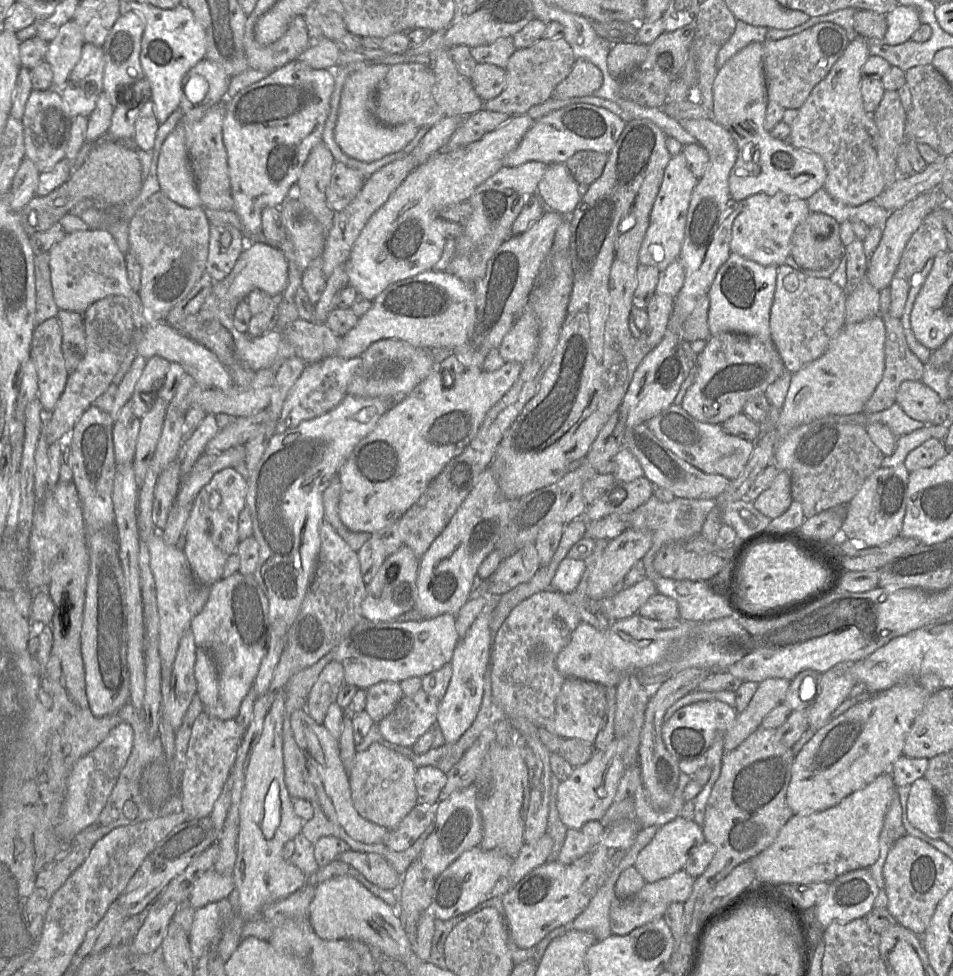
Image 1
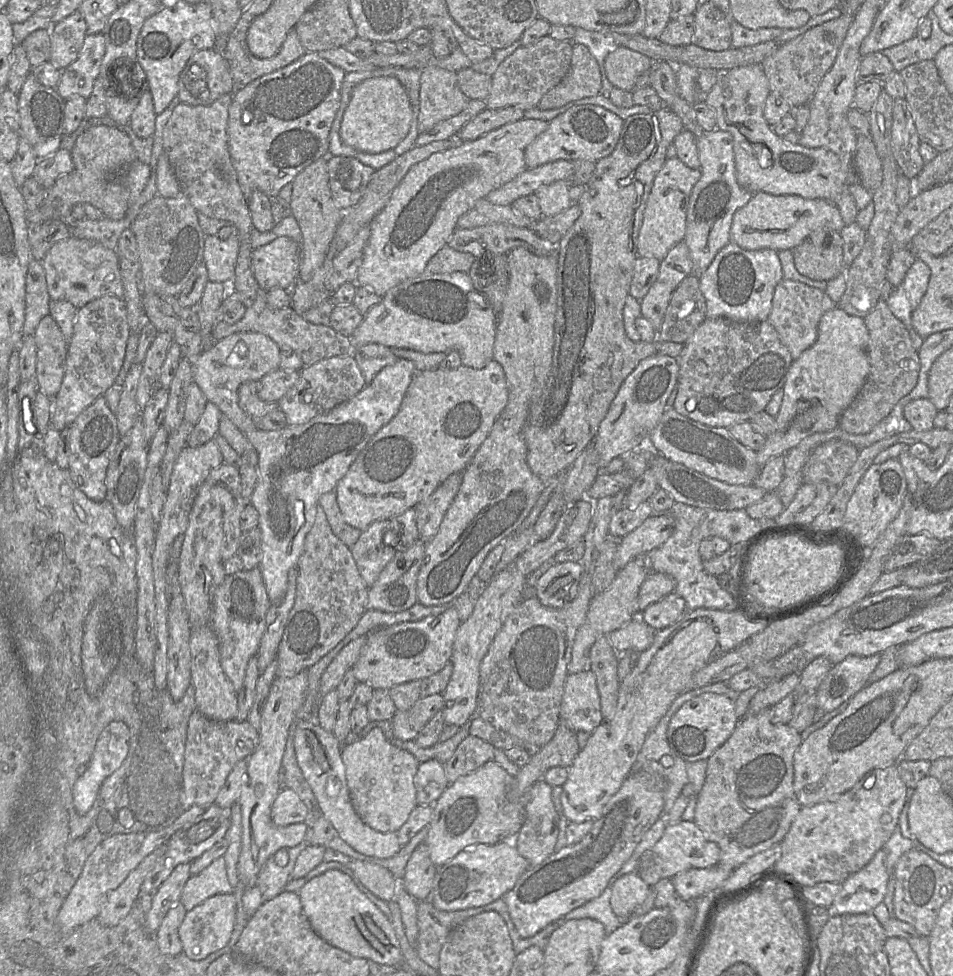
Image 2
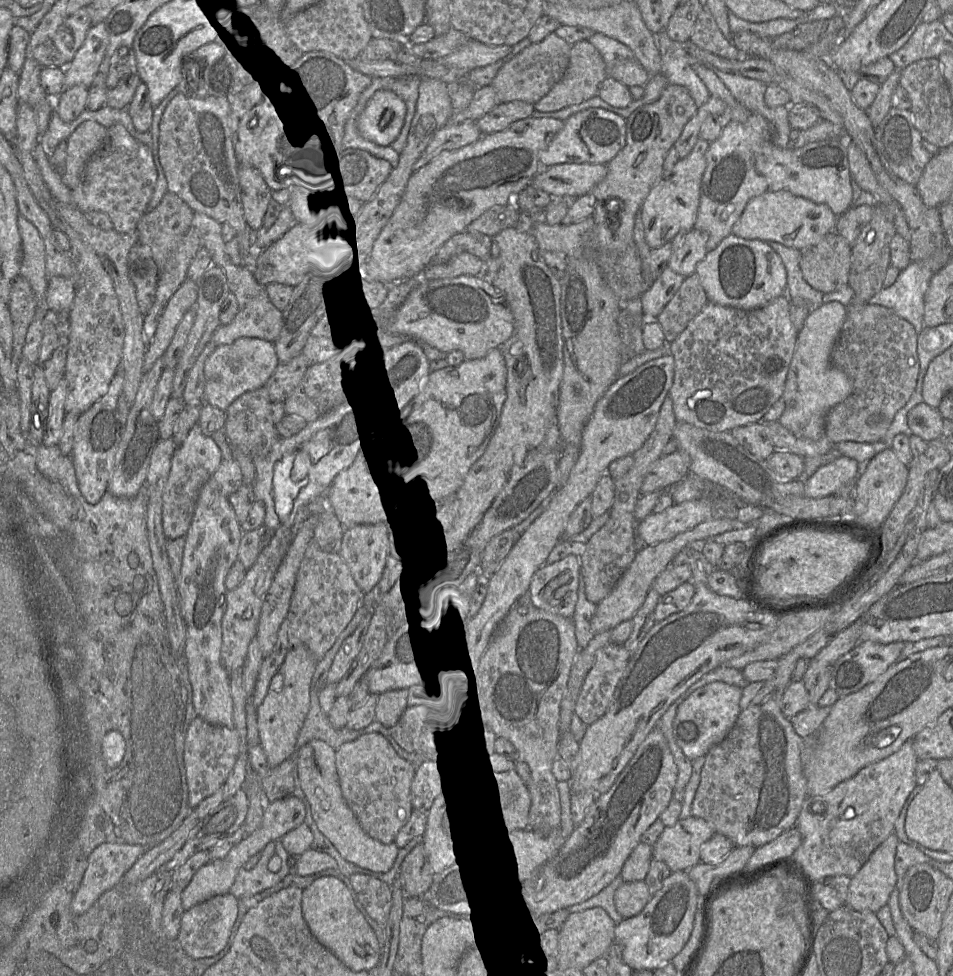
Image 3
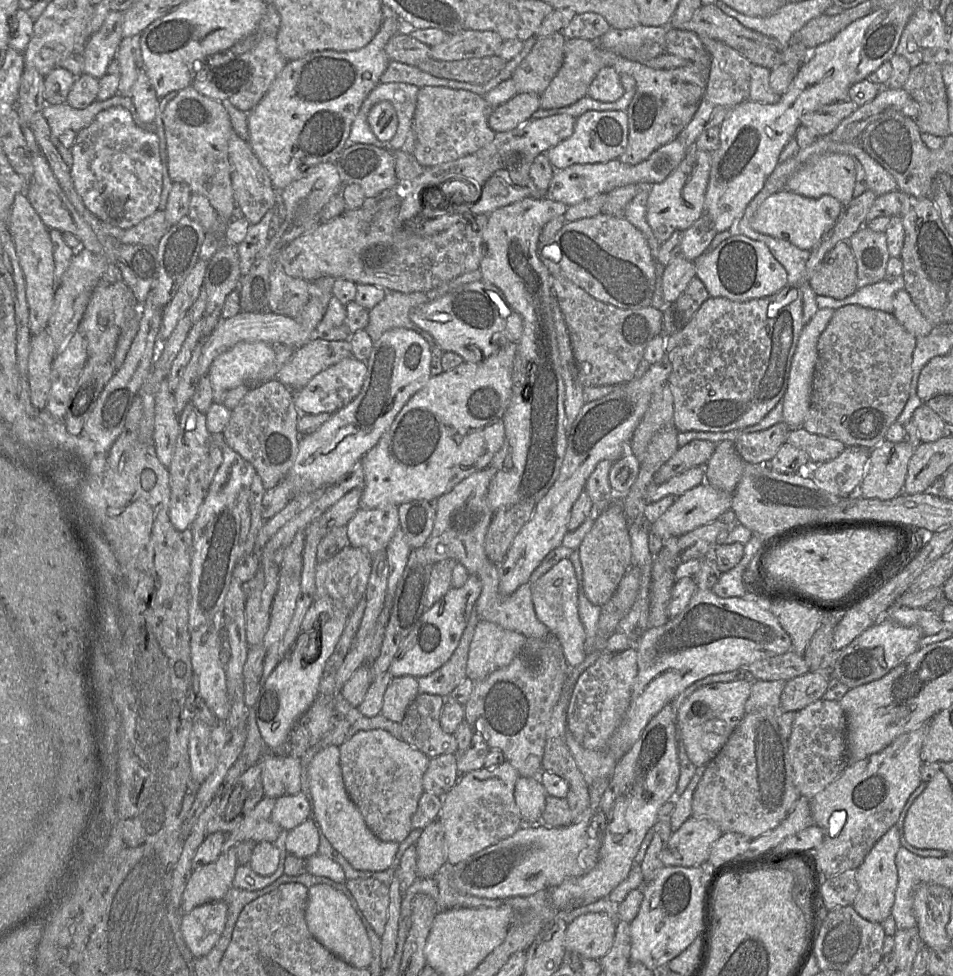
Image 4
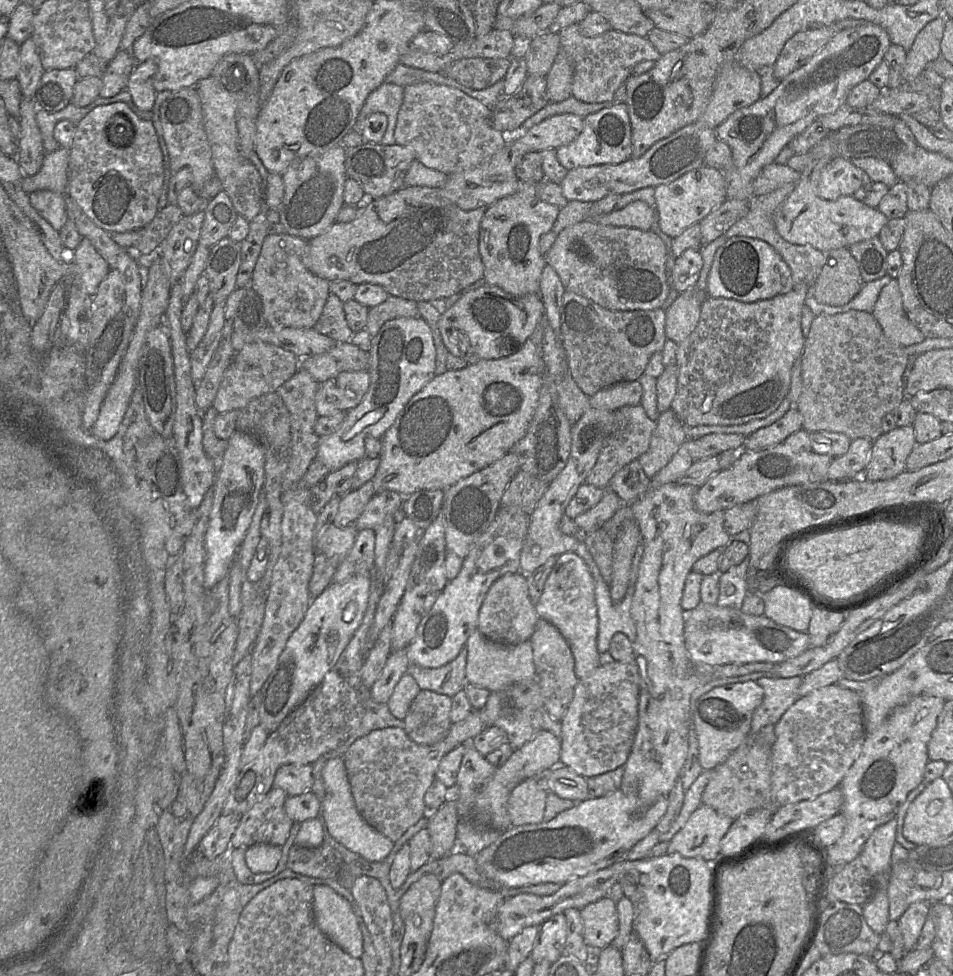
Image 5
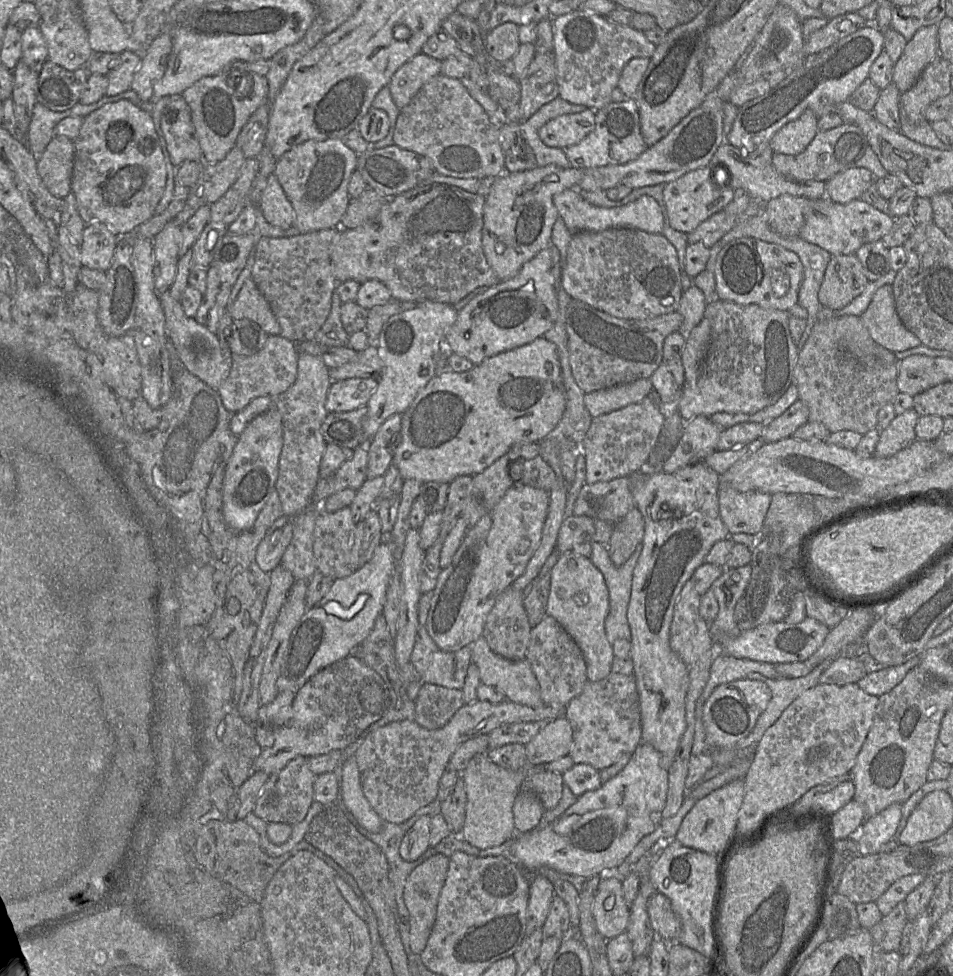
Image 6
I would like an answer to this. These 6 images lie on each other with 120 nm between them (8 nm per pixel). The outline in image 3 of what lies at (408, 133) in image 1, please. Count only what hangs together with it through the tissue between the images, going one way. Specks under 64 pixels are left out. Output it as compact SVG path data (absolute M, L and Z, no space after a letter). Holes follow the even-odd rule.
M377 91L359 116L359 134L380 146L390 146L403 127L406 111L405 102L396 93Z

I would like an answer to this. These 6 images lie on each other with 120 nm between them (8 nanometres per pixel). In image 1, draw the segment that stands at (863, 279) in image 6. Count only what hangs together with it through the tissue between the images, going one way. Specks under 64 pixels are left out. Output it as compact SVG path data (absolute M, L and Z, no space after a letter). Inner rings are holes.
M810 212L793 232L790 255L795 262L807 269L821 270L829 266L836 258L844 256L845 246L841 242L840 224L831 216Z

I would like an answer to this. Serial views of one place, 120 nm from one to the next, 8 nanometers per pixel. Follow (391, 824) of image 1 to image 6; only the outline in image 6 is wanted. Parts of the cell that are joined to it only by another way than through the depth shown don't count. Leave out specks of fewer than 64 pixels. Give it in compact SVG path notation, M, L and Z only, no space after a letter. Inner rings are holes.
M511 700L499 703L479 701L464 704L441 728L428 730L414 720L403 720L383 726L366 736L354 756L364 797L385 822L401 823L418 809L432 802L446 764L465 741L488 734L495 728L516 722L547 723L564 713L565 707L548 704L533 708Z

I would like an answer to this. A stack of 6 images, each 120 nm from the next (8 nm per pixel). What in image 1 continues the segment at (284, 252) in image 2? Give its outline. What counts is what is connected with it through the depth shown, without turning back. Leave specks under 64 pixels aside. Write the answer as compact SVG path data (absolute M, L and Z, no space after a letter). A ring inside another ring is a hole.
M262 242L248 243L231 272L223 280L213 283L199 314L204 317L214 317L232 335L246 334L234 331L233 317L237 304L245 300L253 289L259 289L271 297L280 296L288 281L287 273L287 261L279 247L272 247Z

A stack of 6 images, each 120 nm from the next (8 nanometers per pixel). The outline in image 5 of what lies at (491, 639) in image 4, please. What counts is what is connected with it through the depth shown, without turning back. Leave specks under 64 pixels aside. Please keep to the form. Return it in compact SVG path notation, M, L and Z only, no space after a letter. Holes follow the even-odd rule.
M476 629L468 637L466 647L466 680L472 684L489 691L498 691L515 684L529 684L536 681L530 640L516 645L499 644L487 639Z

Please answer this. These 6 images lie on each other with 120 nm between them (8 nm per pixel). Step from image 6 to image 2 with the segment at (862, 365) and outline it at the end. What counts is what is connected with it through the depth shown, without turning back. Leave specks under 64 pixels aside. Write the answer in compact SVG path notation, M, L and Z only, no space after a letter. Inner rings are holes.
M879 300L875 308L864 317L864 321L869 335L866 349L869 374L855 399L842 413L838 424L849 434L870 432L889 415L900 399L915 388L920 372L920 358L912 345L909 332L884 300Z

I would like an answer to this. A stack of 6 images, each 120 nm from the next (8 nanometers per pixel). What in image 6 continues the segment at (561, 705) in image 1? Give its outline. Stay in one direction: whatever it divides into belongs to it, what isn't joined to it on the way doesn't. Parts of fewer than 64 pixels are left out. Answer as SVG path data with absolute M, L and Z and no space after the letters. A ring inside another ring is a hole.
M611 672L600 681L588 681L582 692L565 707L562 716L570 721L573 728L573 745L569 755L575 764L589 764L601 770L615 763L623 753L632 754L641 743L641 713L634 674L624 675Z

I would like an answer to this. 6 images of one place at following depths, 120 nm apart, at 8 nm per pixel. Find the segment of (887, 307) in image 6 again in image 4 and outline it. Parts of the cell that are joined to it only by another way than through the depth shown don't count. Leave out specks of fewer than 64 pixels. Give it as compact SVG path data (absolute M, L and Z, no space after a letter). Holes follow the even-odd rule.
M905 289L895 293L893 306L894 317L915 337L926 336L935 327L922 315Z

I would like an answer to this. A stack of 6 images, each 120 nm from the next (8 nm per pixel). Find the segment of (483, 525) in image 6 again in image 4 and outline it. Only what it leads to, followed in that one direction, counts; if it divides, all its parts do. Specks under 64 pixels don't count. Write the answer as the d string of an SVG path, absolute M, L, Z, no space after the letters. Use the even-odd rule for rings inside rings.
M469 575L462 587L451 587L441 600L436 602L430 609L426 609L416 626L400 644L388 668L388 673L393 678L401 676L419 678L429 675L442 667L457 648L480 596L481 589L482 585L479 578Z

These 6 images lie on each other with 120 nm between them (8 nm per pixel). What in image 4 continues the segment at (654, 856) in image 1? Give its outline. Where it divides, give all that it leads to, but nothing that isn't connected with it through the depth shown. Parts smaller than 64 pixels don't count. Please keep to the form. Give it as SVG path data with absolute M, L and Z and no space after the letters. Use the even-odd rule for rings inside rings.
M690 817L664 844L661 860L665 866L700 866L710 856L721 829L707 818Z

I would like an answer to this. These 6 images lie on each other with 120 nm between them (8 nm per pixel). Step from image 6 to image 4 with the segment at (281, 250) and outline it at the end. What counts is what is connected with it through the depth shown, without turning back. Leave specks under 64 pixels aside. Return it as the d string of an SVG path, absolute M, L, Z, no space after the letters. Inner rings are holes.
M278 256L269 277L268 311L295 319L309 297L310 283L287 275Z

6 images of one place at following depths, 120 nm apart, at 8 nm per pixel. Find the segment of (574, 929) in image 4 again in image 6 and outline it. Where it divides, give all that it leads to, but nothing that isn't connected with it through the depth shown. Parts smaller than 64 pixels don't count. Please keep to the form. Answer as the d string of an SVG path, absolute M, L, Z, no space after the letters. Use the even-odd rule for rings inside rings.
M605 874L600 878L593 897L592 915L598 932L606 940L626 932L630 905L624 898L618 876Z

